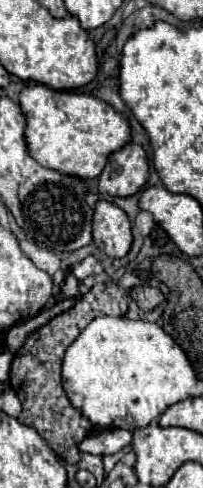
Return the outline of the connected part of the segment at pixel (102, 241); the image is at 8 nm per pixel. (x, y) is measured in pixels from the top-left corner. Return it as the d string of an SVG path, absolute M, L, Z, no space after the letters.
M104 199L96 201L92 217L92 239L106 257L124 257L132 247L132 231L126 211Z

